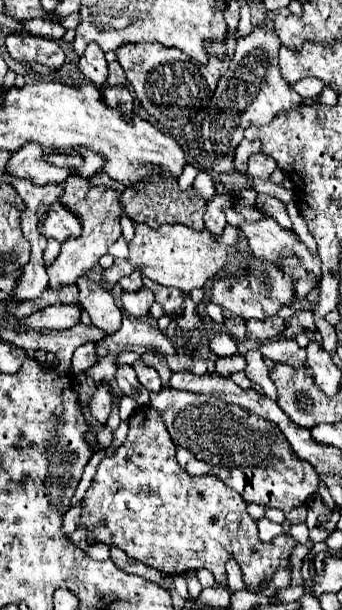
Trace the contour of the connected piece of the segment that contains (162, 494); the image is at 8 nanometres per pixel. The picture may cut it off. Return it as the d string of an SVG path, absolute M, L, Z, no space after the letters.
M148 405L138 407L128 419L128 437L116 449L116 455L100 461L96 477L82 499L82 507L82 527L86 527L96 541L116 545L128 557L166 575L180 575L206 567L214 573L218 585L226 585L224 565L228 559L236 559L242 569L244 585L252 591L262 591L270 585L280 567L292 571L290 555L298 543L288 533L274 537L268 543L260 541L256 521L246 513L246 501L236 491L226 487L216 475L190 477L176 461L176 449L162 415Z

